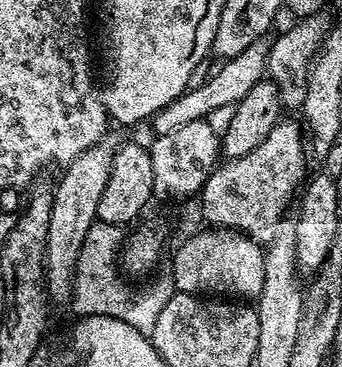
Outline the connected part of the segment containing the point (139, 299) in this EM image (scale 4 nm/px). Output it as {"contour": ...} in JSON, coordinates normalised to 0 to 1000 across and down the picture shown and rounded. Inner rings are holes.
{"contour":[[[272,610],[251,638],[240,676],[222,703],[222,752],[211,763],[208,837],[222,837],[222,861],[319,861],[380,888],[392,899],[442,910],[450,877],[462,877],[462,856],[474,856],[474,834],[497,823],[509,777],[500,749],[447,749],[424,785],[371,785],[351,766],[354,744],[345,738],[345,689],[357,676],[357,632],[336,610]],[[339,736],[345,744],[339,744]],[[351,749],[351,752],[348,752]],[[456,752],[456,755],[453,755]]]}

